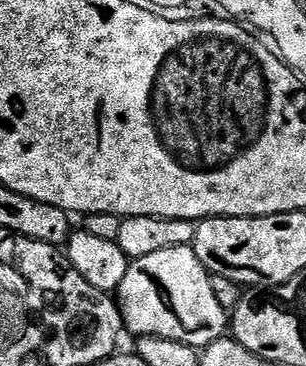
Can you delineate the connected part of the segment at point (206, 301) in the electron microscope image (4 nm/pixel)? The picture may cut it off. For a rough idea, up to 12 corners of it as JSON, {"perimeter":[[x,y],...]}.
{"perimeter":[[188,244],[130,260],[124,331],[204,350],[230,313]]}

